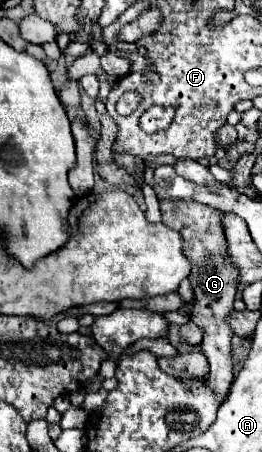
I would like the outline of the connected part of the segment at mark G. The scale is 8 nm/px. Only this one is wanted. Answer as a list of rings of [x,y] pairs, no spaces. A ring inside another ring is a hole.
[[[174,200],[174,202],[162,202],[162,224],[168,228],[174,228],[182,234],[184,238],[184,254],[192,260],[192,288],[194,288],[194,308],[192,308],[192,322],[204,332],[202,340],[202,352],[206,354],[210,362],[210,372],[208,372],[208,384],[222,396],[226,398],[230,384],[232,384],[232,348],[230,340],[234,336],[228,320],[234,312],[234,296],[236,296],[236,270],[226,254],[226,240],[222,232],[222,212],[216,208],[210,208],[206,204],[198,202],[184,202],[184,200]]]

